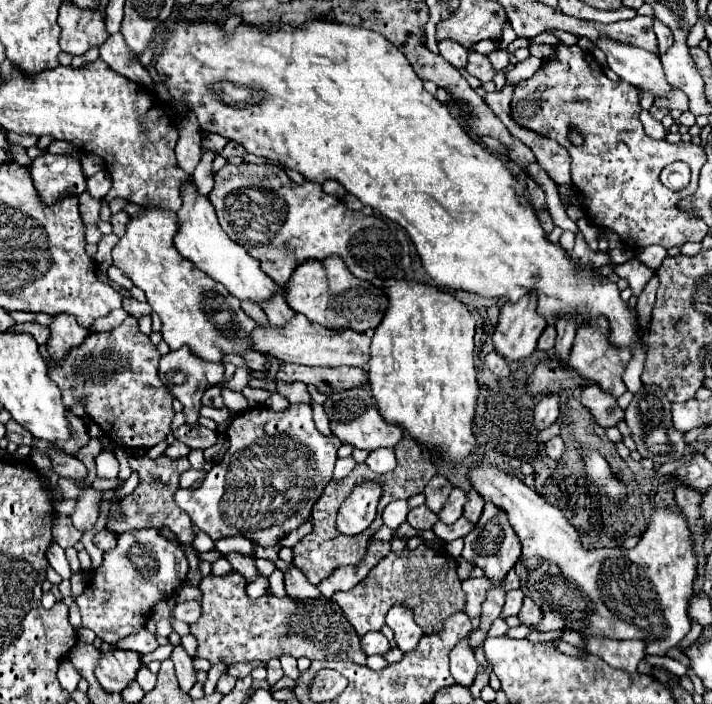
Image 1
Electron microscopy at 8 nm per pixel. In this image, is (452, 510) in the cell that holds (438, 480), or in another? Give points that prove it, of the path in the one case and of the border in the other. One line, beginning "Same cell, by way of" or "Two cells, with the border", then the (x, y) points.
Two cells, with the border (437, 514), (439, 514), (447, 499), (449, 499), (449, 495), (454, 487)

